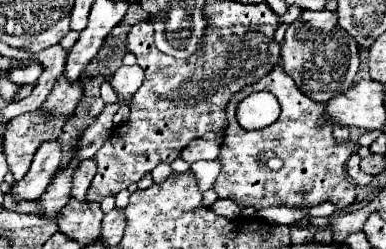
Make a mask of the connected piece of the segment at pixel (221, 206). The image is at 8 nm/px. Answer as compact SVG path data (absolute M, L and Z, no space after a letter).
M217 200L211 208L215 210L215 214L221 214L227 220L241 218L241 208L235 202L231 202L231 200Z

